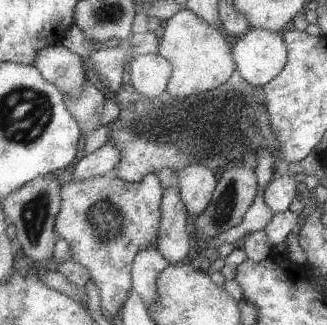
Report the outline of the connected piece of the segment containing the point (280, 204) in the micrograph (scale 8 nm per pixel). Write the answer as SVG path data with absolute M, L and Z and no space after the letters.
M281 175L272 178L263 191L265 204L273 213L287 210L293 197L301 195L299 178L289 175Z

